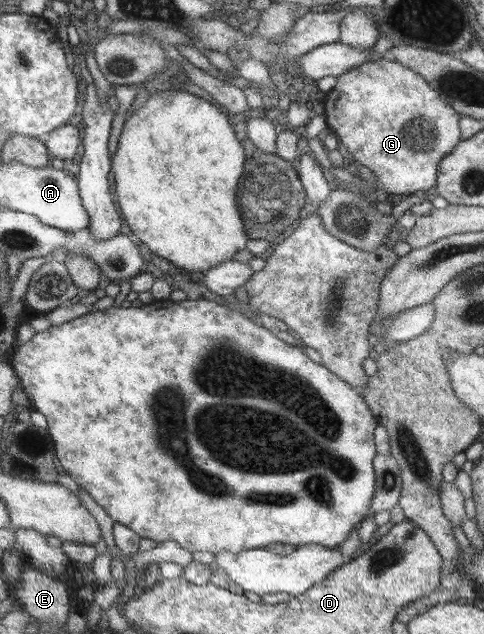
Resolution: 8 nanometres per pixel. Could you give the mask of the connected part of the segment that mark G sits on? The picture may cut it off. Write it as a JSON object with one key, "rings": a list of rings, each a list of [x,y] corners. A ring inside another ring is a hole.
{"rings":[[[388,57],[361,63],[339,76],[333,88],[323,97],[326,126],[361,166],[369,168],[377,178],[381,198],[397,200],[415,190],[431,188],[438,176],[438,164],[459,142],[459,115],[442,97],[411,69]]]}

